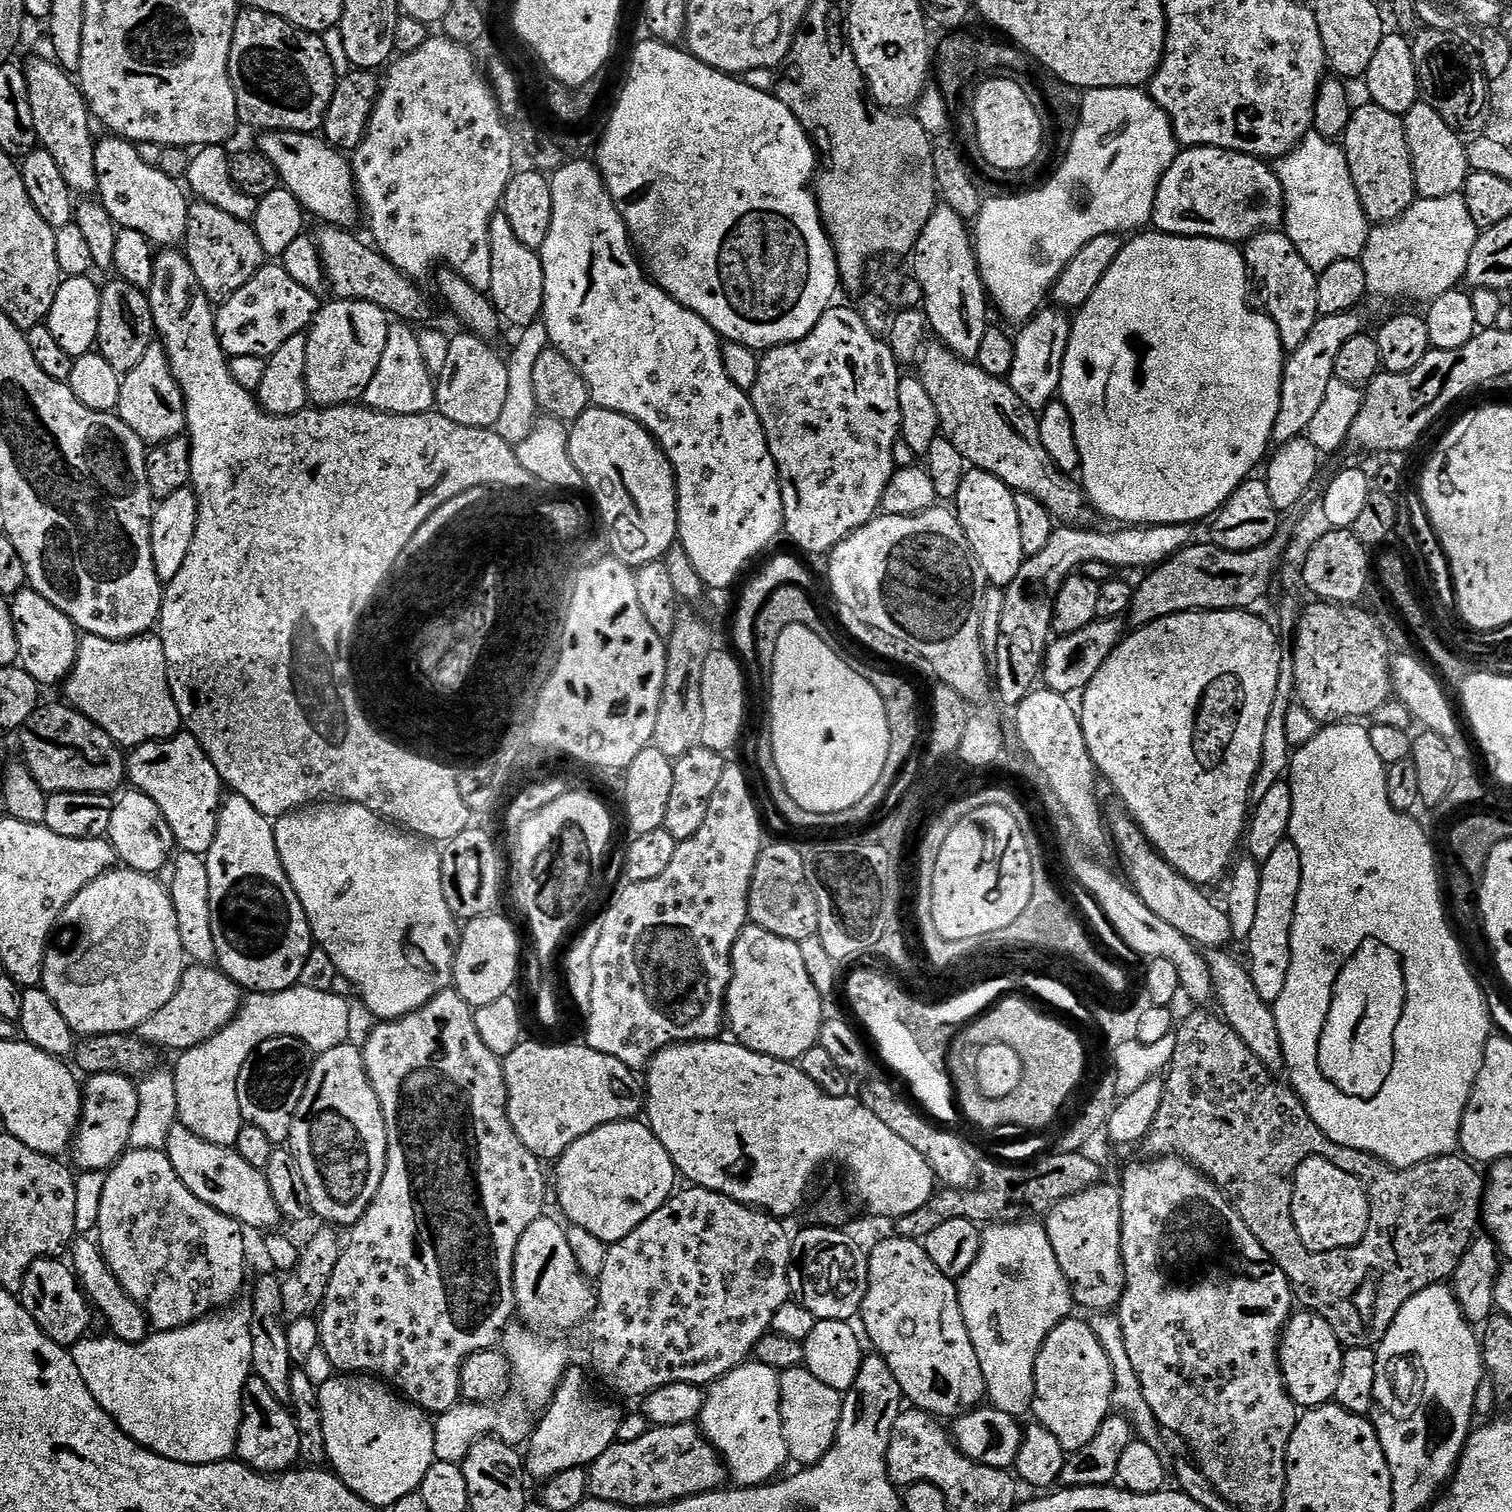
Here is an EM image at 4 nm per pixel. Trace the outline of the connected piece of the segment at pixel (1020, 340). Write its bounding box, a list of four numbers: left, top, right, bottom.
[1007,306,1073,410]

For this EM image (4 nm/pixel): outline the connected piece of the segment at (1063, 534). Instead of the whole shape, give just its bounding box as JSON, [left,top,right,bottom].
[994,524,1192,705]

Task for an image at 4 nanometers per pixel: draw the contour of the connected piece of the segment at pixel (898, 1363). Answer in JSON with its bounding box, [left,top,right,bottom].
[860,1234,986,1418]

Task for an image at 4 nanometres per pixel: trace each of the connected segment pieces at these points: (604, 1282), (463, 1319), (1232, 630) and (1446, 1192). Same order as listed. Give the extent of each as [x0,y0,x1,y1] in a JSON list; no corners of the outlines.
[[590,1186,793,1398],[318,990,550,1414],[1078,610,1280,886],[1146,1012,1485,1349]]

